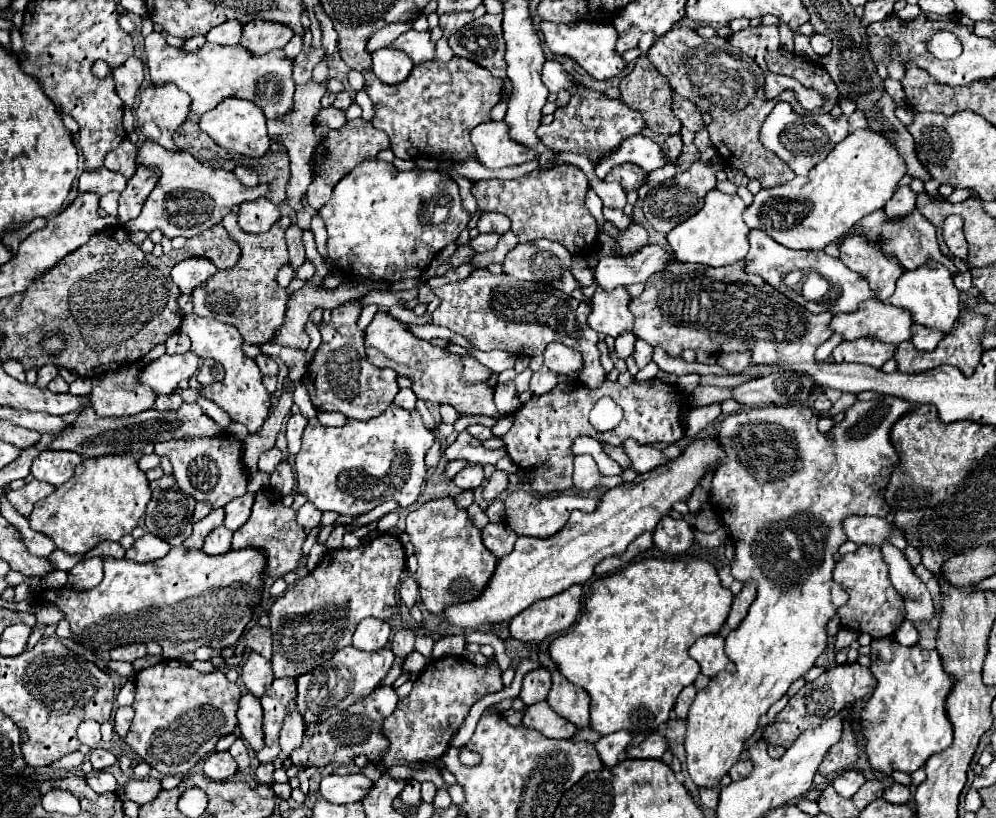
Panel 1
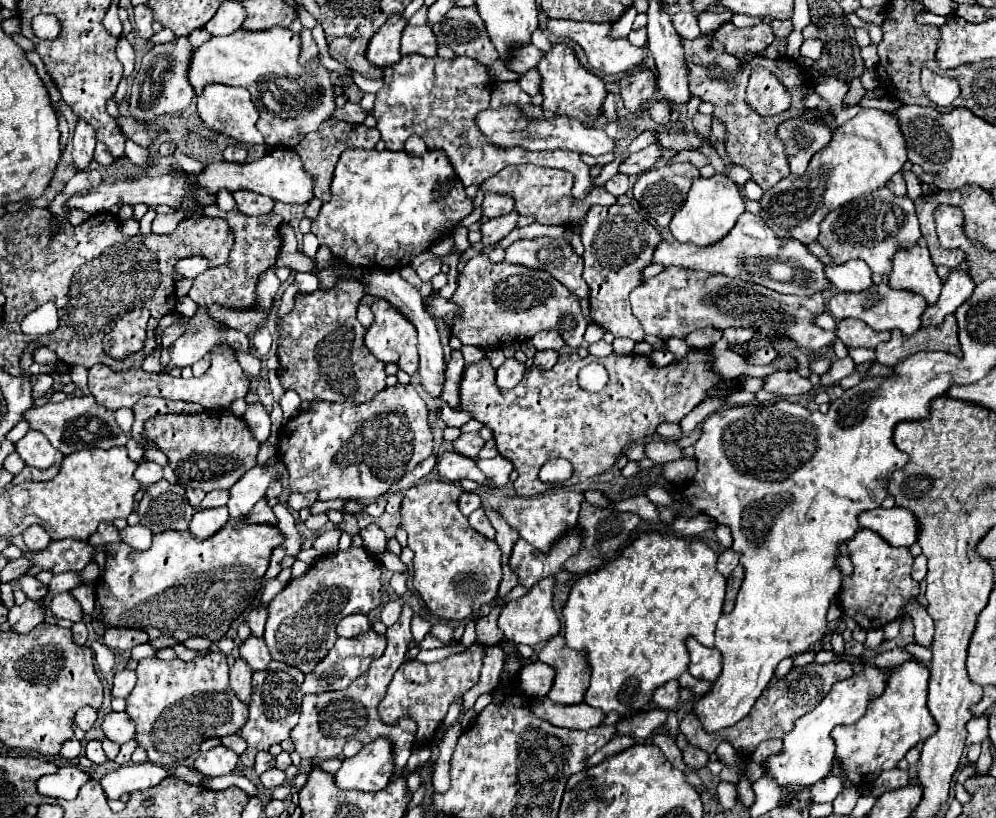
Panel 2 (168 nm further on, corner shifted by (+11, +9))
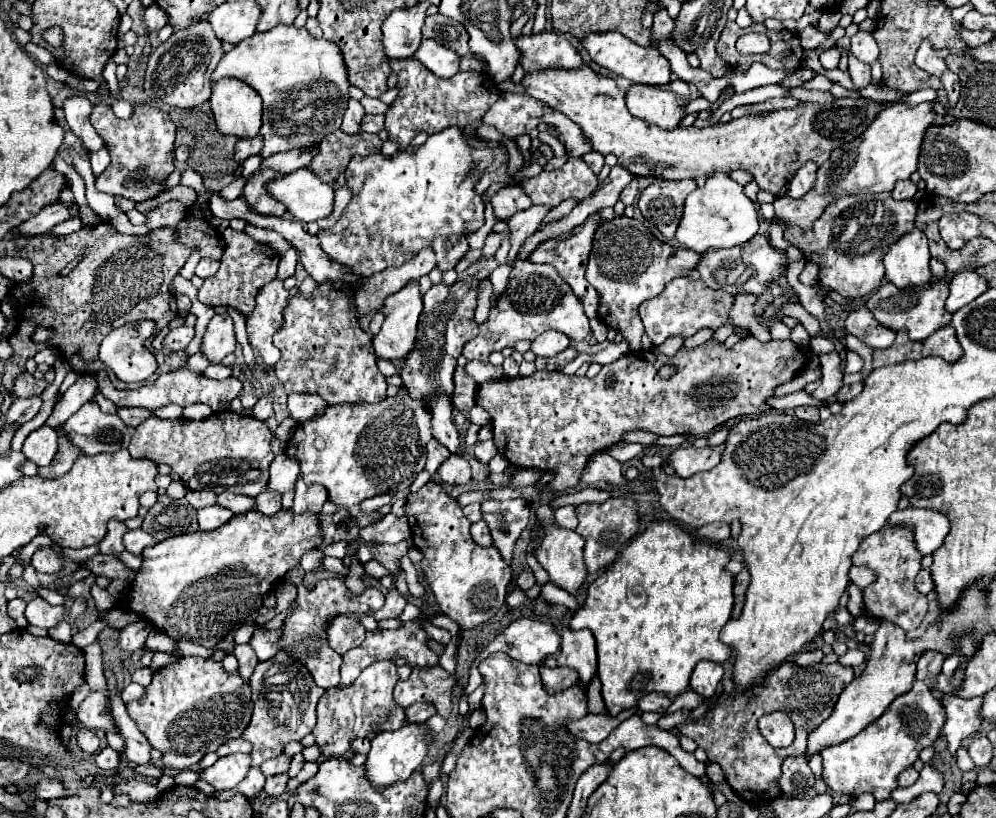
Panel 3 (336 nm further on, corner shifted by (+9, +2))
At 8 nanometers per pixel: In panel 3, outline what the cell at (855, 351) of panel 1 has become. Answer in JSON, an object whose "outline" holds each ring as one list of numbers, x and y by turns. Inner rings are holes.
{"outline":[[858,307,846,317,846,331,856,335,872,349,886,349,894,343,896,337,896,331,878,325,878,321,874,321,874,315,866,307]]}

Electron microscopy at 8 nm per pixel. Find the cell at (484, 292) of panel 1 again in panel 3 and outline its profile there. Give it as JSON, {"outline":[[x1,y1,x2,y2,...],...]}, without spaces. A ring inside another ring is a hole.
{"outline":[[516,261,514,271,510,273,508,287,500,295,496,307,492,307,486,323,480,325,480,333,476,339,466,343,464,357,468,361,488,361,492,351,502,351,505,347,514,347,516,341,528,339,534,341,548,329,556,329,566,333,574,341,582,341,590,335,590,323,584,313,582,301,572,293,570,285,558,275,558,271,550,265,536,265,530,261]]}

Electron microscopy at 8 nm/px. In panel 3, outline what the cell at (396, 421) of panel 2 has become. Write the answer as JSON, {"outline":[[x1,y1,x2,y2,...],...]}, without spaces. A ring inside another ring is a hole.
{"outline":[[400,387,396,397,386,397,380,403,342,403,330,405,326,413,318,419,300,423,288,441,288,455,296,457,302,469,302,479,312,485,320,483,328,489,330,501,338,507,352,507,368,497,382,493,404,493,424,469,426,463,426,443,432,439,430,413,422,401,410,399,404,387]]}

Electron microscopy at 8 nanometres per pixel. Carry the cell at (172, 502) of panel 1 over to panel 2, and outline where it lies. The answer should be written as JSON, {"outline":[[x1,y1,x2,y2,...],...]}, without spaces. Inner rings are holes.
{"outline":[[158,480,148,486,142,500,138,502,140,522,160,534,166,530,188,530,188,522,194,514,194,508,188,504,184,486,170,484,168,480]]}

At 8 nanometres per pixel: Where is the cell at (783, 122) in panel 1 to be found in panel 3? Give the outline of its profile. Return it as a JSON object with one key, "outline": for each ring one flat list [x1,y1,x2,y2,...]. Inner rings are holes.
{"outline":[[808,161,796,175,794,179,790,181,790,197,794,199,802,199,812,187,814,187,814,181,816,181,816,165,812,161]]}

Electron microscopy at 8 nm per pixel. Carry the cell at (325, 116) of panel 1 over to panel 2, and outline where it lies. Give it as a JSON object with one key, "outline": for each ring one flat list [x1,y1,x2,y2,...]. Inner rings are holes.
{"outline":[[346,102,342,108,336,108,336,110,334,110,332,118,336,118,336,120,344,120,344,122,352,122,352,124,360,124,360,122,364,122,366,114,368,114,368,112,364,112,358,104,350,104,350,102]]}

